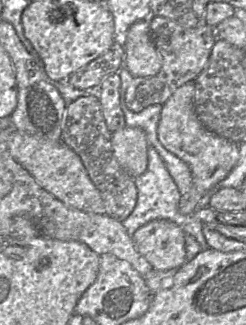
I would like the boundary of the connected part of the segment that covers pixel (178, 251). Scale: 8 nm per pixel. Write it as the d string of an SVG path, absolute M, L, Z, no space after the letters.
M155 219L138 228L132 235L138 252L153 266L167 271L186 261L185 231L175 222Z

